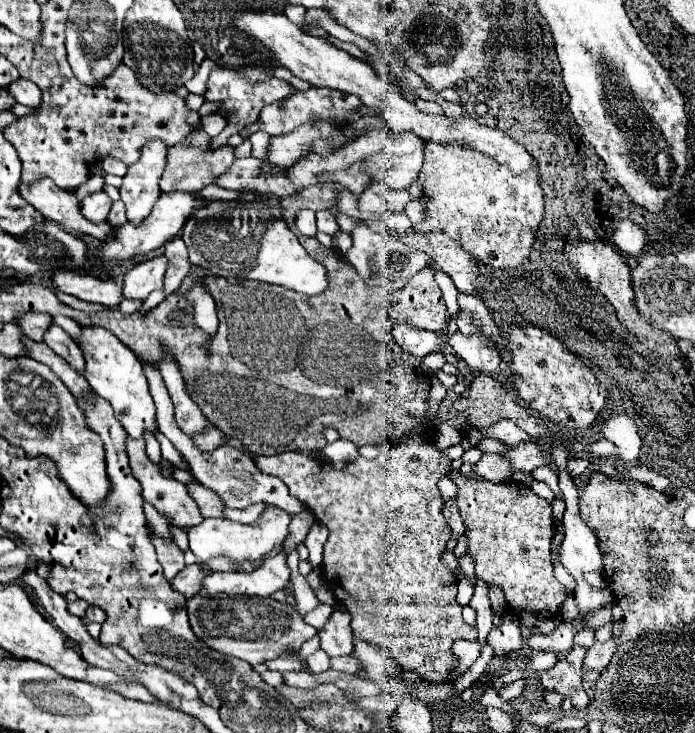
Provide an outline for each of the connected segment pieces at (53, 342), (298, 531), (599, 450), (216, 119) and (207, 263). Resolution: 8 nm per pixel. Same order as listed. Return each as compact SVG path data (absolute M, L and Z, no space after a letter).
M51 326L51 330L47 330L47 338L45 344L57 354L61 356L71 368L75 368L79 374L85 374L85 358L81 348L71 340L71 336L59 328L59 326Z
M304 509L298 514L292 516L291 524L289 526L289 536L283 546L283 552L290 552L305 541L310 528L316 522L313 513L310 510Z
M600 440L590 446L590 449L595 452L595 455L598 455L601 458L608 458L615 456L615 452L617 449L611 442L607 442L607 440Z
M207 114L201 118L201 128L203 128L203 132L207 132L213 138L225 128L225 122L219 114Z
M239 194L237 200L221 200L211 198L205 206L197 208L195 214L185 222L181 230L181 238L189 250L189 262L193 266L201 266L207 276L225 276L225 278L251 278L257 282L279 284L291 288L301 294L321 294L327 288L327 270L321 262L313 260L307 250L299 244L295 234L289 230L287 222L281 216L283 204L281 198L273 194Z

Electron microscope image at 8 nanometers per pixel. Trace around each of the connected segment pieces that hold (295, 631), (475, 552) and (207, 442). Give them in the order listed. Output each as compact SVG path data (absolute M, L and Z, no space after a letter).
M191 596L187 598L189 624L197 638L201 638L209 648L237 656L251 666L263 664L283 652L297 652L303 642L313 638L317 630L309 626L301 614L287 602L277 602L271 596Z
M457 470L449 476L459 488L455 502L467 526L467 554L477 562L475 576L487 584L501 586L507 604L525 626L523 638L529 638L529 628L537 626L541 620L553 618L559 606L569 598L569 592L555 578L551 566L551 504L535 496L531 488L523 484L469 480Z
M209 426L205 434L201 434L199 438L193 438L193 442L203 450L203 452L211 452L215 448L219 448L221 444L225 444L225 438L221 430L217 430L215 426Z

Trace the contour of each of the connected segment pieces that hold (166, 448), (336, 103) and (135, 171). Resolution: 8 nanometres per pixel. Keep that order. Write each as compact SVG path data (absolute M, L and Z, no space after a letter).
M161 432L155 434L156 439L160 443L162 458L172 462L180 469L185 469L184 461L180 452L173 446L172 442L165 438Z
M311 86L309 90L295 90L291 96L287 96L285 100L279 100L275 104L269 104L263 108L261 112L261 120L257 124L247 126L241 134L249 136L251 132L257 130L265 130L269 136L279 136L279 134L289 134L293 132L297 126L301 124L309 124L309 122L317 122L317 118L321 120L325 118L335 118L337 122L343 122L345 118L351 118L351 114L361 108L361 102L357 98L345 98L345 94L331 90L331 88L315 88Z
M159 138L149 140L141 148L139 162L127 168L121 186L121 200L127 208L127 218L131 222L141 222L147 218L157 198L161 196L159 180L165 170L167 160L167 144Z

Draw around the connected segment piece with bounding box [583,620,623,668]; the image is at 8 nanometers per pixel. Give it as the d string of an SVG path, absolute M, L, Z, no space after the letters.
M617 620L617 622L613 624L613 634L611 634L611 638L609 638L607 642L597 642L597 640L595 640L595 644L589 648L583 664L585 664L587 668L607 666L609 660L611 660L611 656L613 656L615 650L617 650L621 630L623 630L623 620Z

